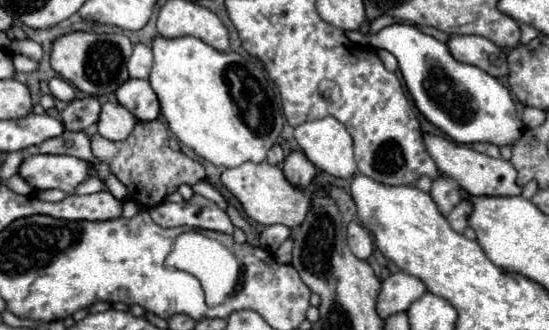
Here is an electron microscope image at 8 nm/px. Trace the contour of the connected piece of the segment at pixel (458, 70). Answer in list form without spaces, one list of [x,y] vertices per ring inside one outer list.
[[[393,24],[379,34],[367,36],[359,31],[347,31],[347,36],[353,42],[371,44],[373,48],[385,48],[395,54],[419,112],[451,140],[459,144],[491,142],[503,146],[513,144],[521,136],[523,124],[517,118],[509,90],[481,68],[457,62],[443,42],[419,32],[411,24]]]

